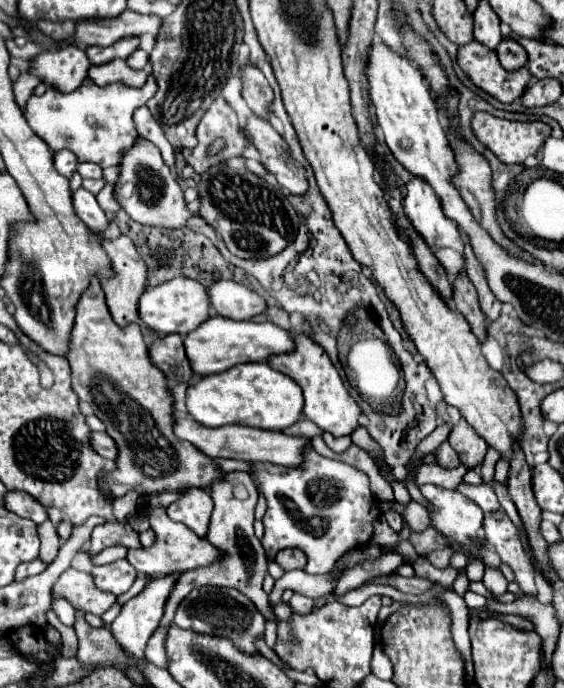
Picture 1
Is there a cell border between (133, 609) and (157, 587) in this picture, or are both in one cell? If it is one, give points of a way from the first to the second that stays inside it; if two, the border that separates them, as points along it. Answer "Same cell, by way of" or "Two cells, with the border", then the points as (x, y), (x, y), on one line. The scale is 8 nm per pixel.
Same cell, by way of (147, 602)

